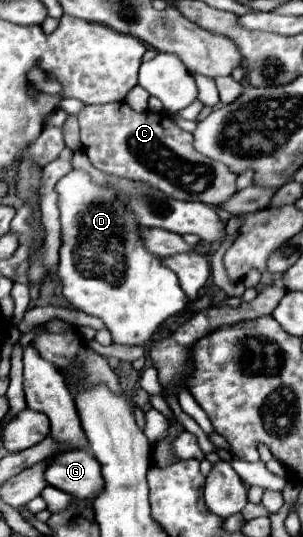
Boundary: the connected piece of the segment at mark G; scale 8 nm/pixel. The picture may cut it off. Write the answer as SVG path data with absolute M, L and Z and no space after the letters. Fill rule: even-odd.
M65 450L51 458L45 468L45 480L77 498L95 498L103 488L101 466L87 450Z

